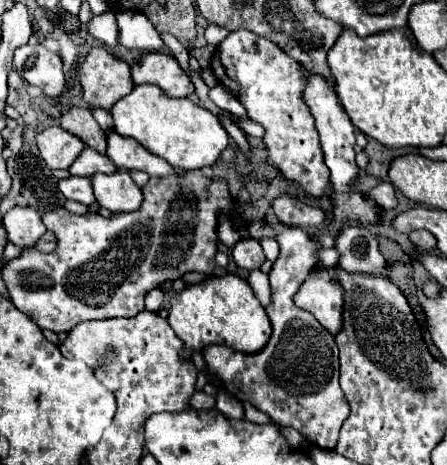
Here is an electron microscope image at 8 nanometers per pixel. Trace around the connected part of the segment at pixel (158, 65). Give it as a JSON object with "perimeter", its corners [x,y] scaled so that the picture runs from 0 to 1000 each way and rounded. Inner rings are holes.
{"perimeter":[[[331,112],[318,129],[295,138],[300,181],[349,181],[376,206],[407,211],[434,198],[434,185],[398,129],[371,112]]]}

